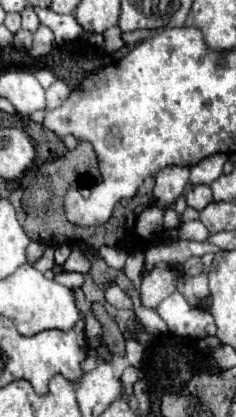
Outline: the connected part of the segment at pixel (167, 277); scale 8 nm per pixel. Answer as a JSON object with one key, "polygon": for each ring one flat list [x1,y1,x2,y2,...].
{"polygon":[[166,262,156,264,152,272,146,278,142,278,142,286,140,286,142,304,146,308,156,308,166,296,170,296,176,290,176,280,172,278,176,276]]}

